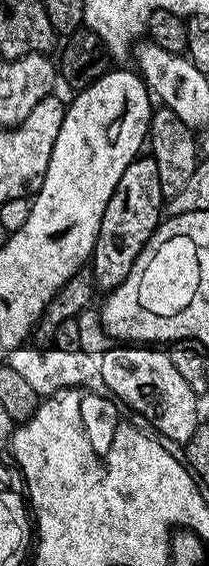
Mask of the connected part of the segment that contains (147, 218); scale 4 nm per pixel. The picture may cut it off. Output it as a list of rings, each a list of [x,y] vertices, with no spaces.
[[[151,157],[135,159],[127,166],[125,173],[121,173],[121,181],[117,181],[117,189],[113,189],[113,197],[109,197],[109,205],[105,205],[105,213],[101,217],[93,252],[93,278],[100,292],[110,293],[125,281],[141,249],[159,228],[164,207],[157,165]]]

